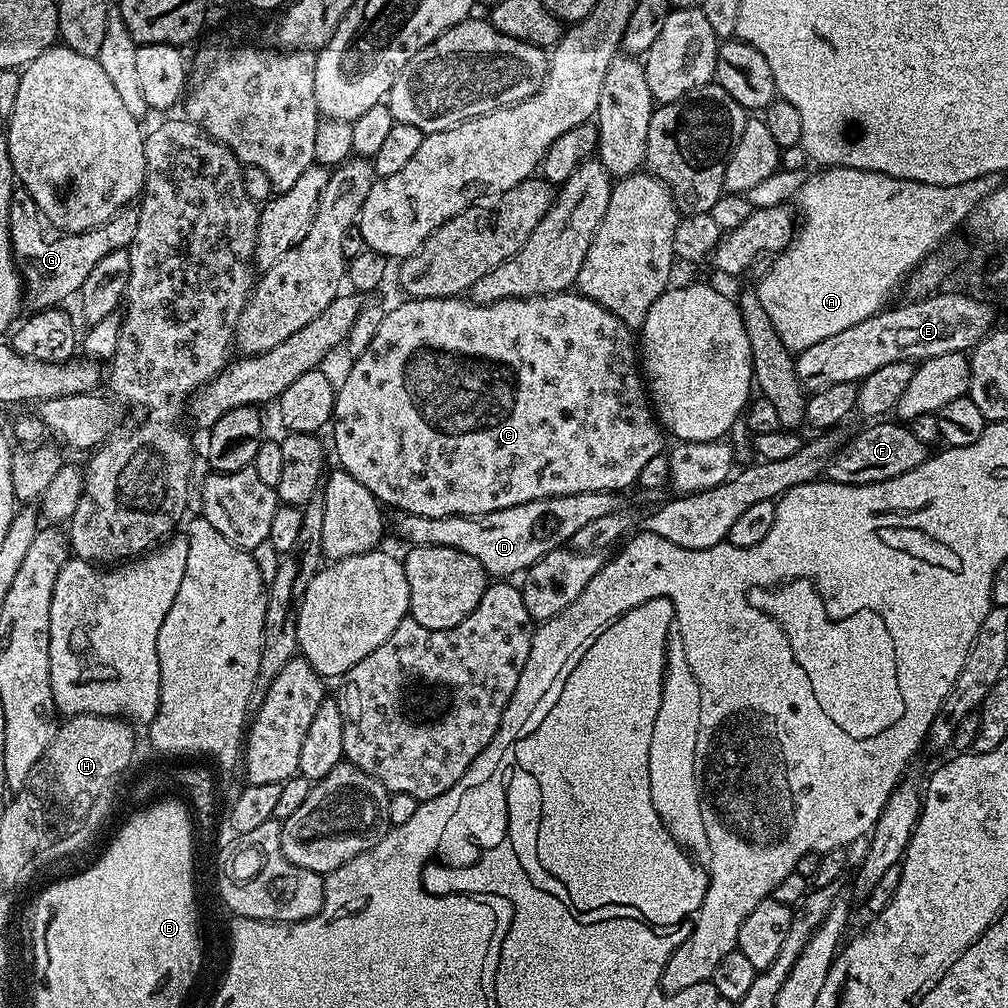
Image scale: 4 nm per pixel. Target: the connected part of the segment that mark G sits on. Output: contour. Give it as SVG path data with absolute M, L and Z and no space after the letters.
M17 187L12 193L10 210L8 211L8 226L12 234L12 257L16 259L16 267L22 281L22 292L33 305L33 309L51 308L53 306L63 305L67 296L75 297L80 291L82 282L86 282L86 277L90 275L90 270L98 266L101 258L106 258L114 250L128 249L134 242L134 233L138 231L138 218L140 209L136 206L122 208L106 221L105 224L98 225L97 228L91 228L85 232L61 232L49 222L46 217L38 210L34 198L26 189Z

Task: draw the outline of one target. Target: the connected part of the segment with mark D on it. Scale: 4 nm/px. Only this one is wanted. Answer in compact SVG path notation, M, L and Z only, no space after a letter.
M579 492L569 496L551 496L545 500L531 500L518 506L510 506L506 510L494 510L481 516L443 516L442 518L426 518L425 516L397 515L396 528L405 540L405 545L421 548L422 546L446 546L454 550L462 550L462 554L470 554L470 558L478 558L485 573L492 578L512 578L512 575L523 573L534 562L538 562L547 552L567 545L582 526L596 521L599 517L617 511L618 498L616 492Z

